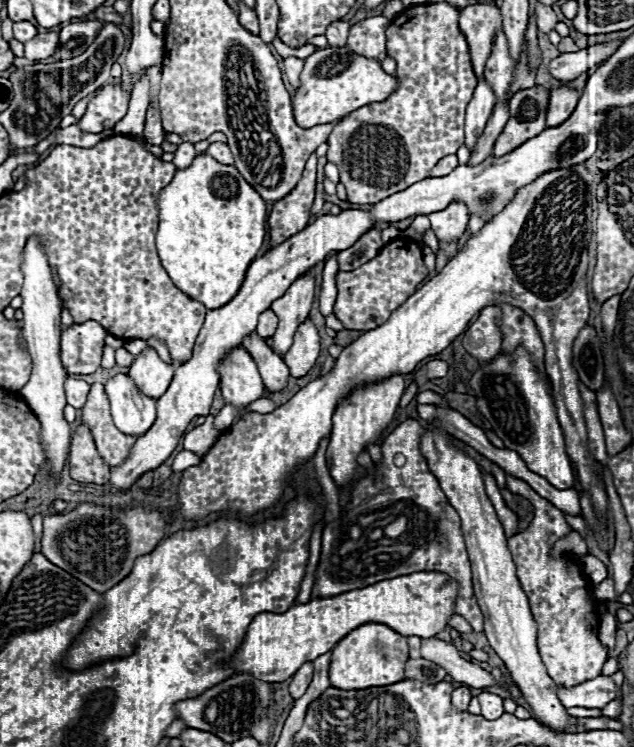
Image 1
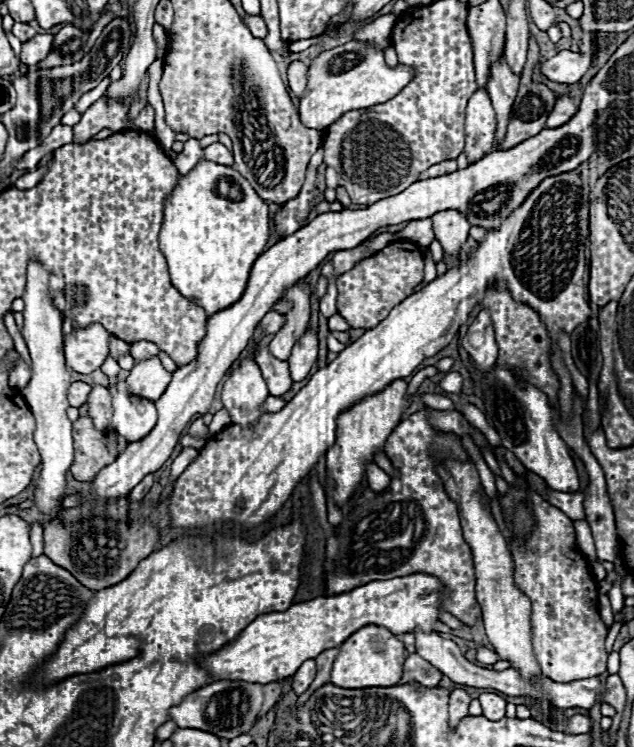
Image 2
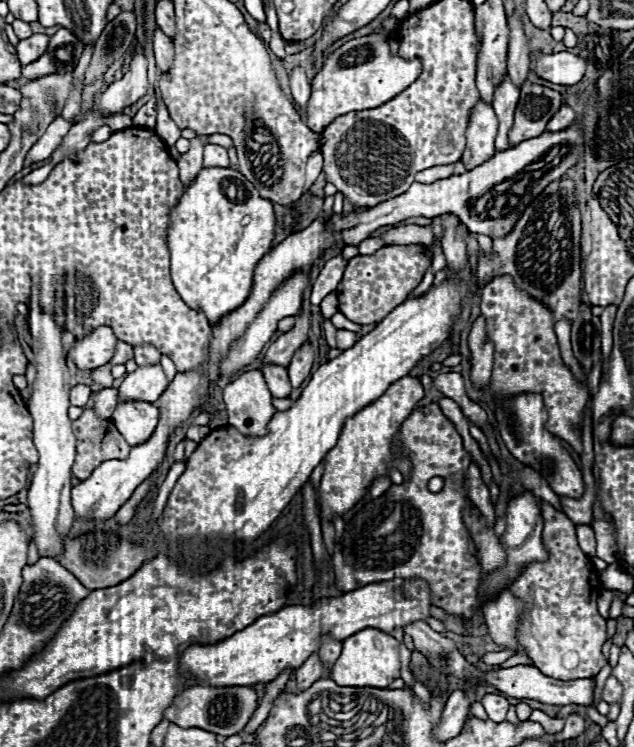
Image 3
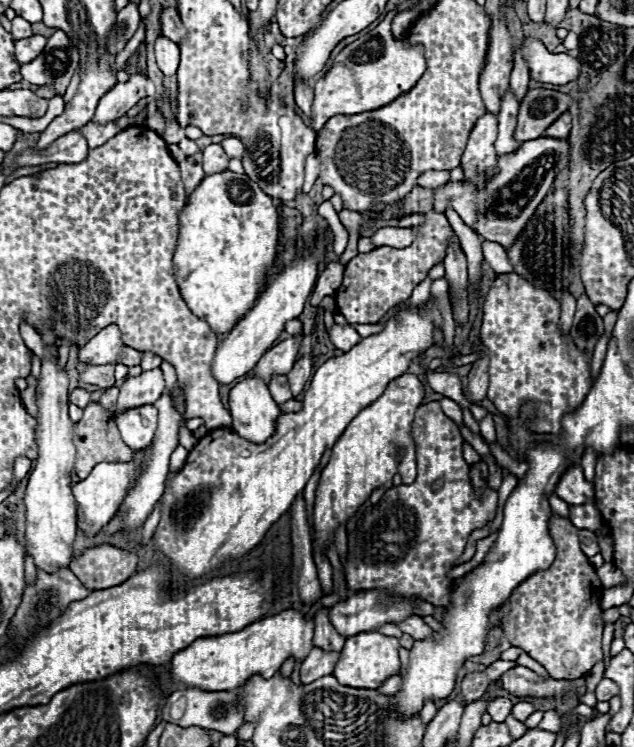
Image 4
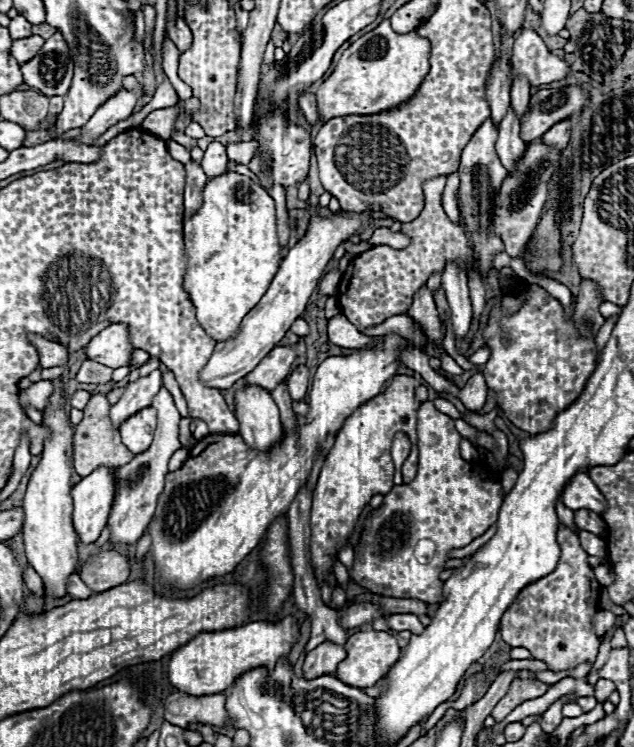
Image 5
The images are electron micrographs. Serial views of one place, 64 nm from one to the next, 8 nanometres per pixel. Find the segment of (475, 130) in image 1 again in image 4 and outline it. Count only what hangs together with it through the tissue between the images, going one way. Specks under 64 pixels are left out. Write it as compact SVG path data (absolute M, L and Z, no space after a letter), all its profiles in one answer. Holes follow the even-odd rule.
M484 114L474 130L470 132L468 146L462 154L462 170L464 170L464 180L482 180L486 174L496 174L498 172L498 162L496 162L496 116Z

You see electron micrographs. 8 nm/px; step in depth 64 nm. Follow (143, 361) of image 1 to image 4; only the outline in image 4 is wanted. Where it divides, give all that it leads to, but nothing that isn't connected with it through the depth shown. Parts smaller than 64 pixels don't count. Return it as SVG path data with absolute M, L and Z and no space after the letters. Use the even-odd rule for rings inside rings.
M160 368L142 372L140 376L128 378L122 386L120 386L120 396L118 396L118 404L114 410L114 416L144 406L144 404L154 404L160 398L160 392L164 392L164 376Z

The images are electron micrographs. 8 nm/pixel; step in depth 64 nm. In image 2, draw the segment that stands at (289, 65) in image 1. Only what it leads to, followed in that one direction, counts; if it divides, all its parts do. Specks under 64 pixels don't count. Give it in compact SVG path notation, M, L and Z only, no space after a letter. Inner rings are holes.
M292 62L288 66L288 86L290 90L294 92L296 98L302 98L304 96L304 90L306 90L306 66L302 62Z

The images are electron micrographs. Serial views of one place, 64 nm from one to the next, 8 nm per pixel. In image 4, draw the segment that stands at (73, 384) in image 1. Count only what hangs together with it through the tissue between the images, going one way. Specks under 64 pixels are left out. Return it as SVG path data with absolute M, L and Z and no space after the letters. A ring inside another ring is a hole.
M76 388L76 390L70 394L70 404L76 404L78 408L86 408L88 402L90 402L90 392L84 390L84 388Z

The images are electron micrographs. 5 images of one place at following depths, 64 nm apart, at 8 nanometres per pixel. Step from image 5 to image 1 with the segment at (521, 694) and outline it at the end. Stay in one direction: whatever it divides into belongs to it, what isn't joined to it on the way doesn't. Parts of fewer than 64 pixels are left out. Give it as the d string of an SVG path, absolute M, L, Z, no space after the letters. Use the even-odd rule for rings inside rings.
M482 692L478 696L478 700L480 700L480 706L482 706L482 716L486 720L496 720L504 714L504 706L502 706L504 700L500 696L490 694L490 692Z

